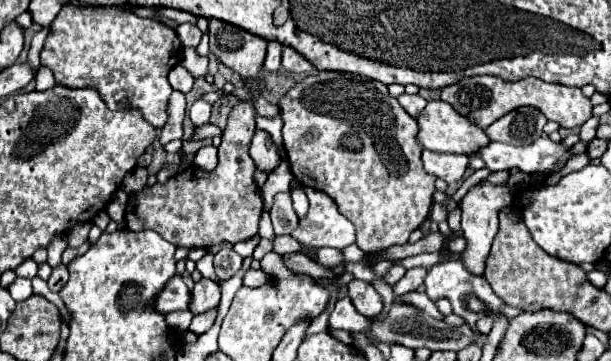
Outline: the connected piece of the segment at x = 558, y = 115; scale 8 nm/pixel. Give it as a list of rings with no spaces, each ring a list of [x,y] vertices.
[[[472,76],[472,78],[460,80],[452,86],[442,88],[442,100],[448,102],[458,114],[466,116],[482,130],[518,106],[534,106],[542,110],[548,120],[554,120],[564,128],[578,128],[592,116],[592,102],[590,98],[582,94],[580,88],[548,84],[548,82],[542,82],[540,78],[524,78],[518,82],[506,82],[494,76]]]

